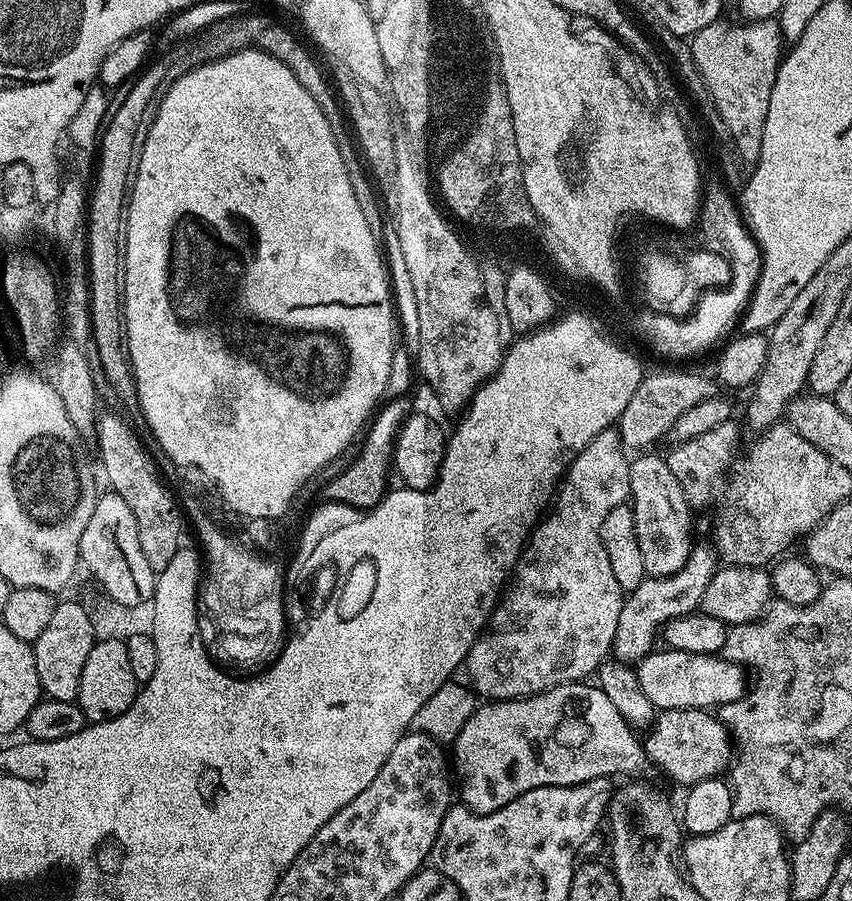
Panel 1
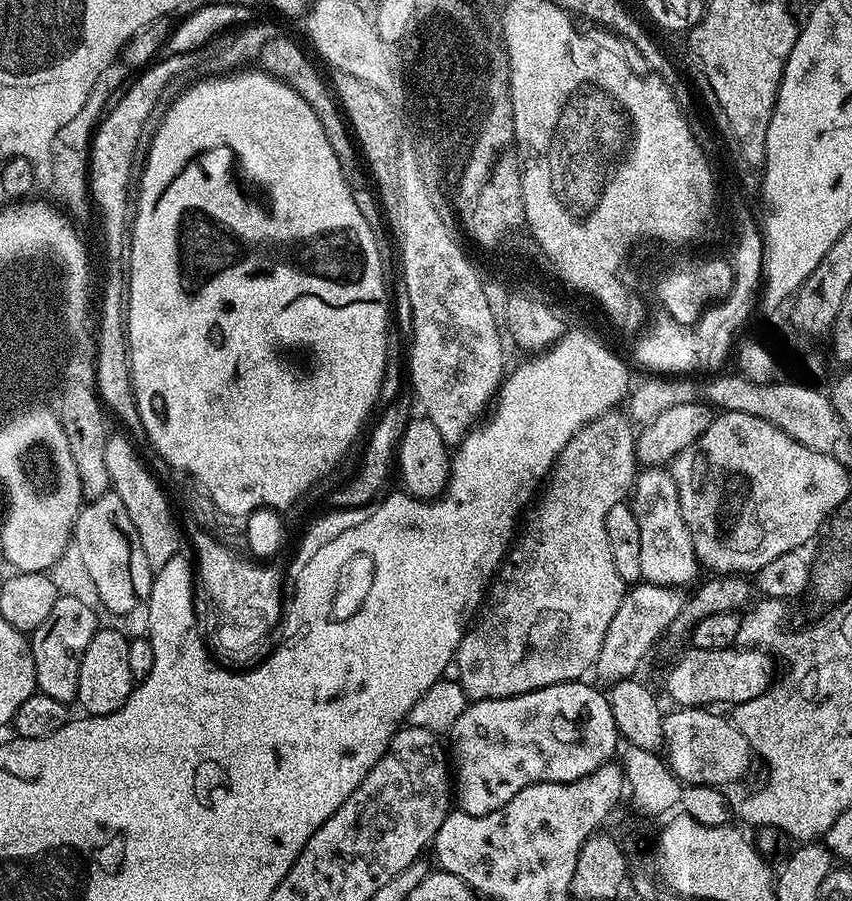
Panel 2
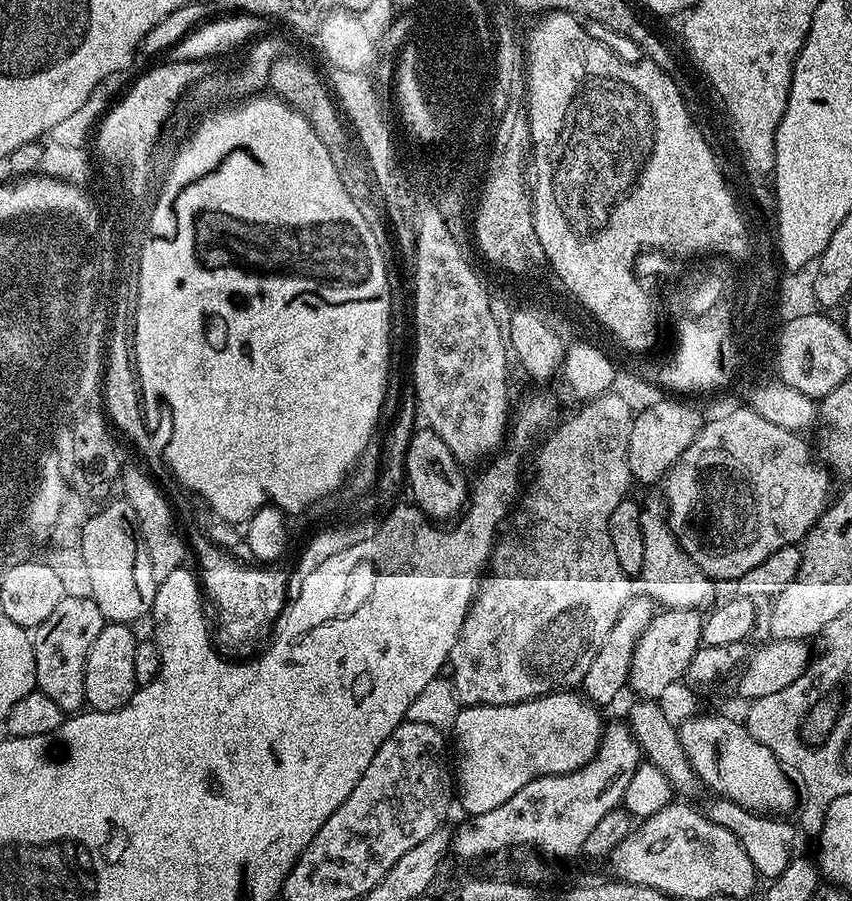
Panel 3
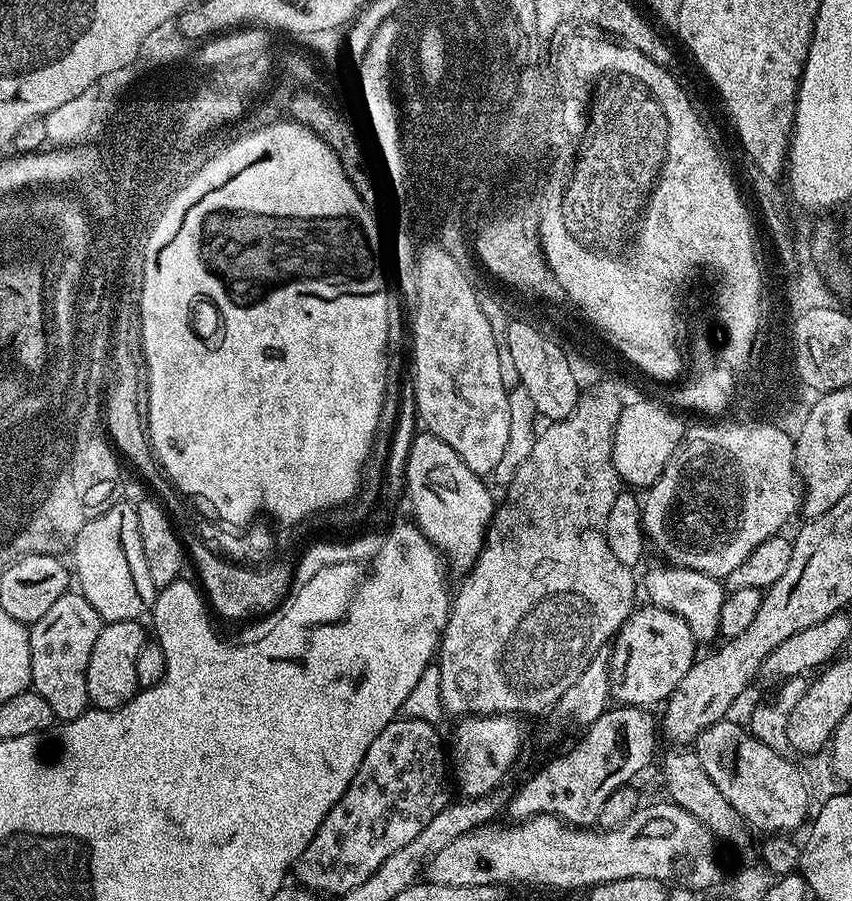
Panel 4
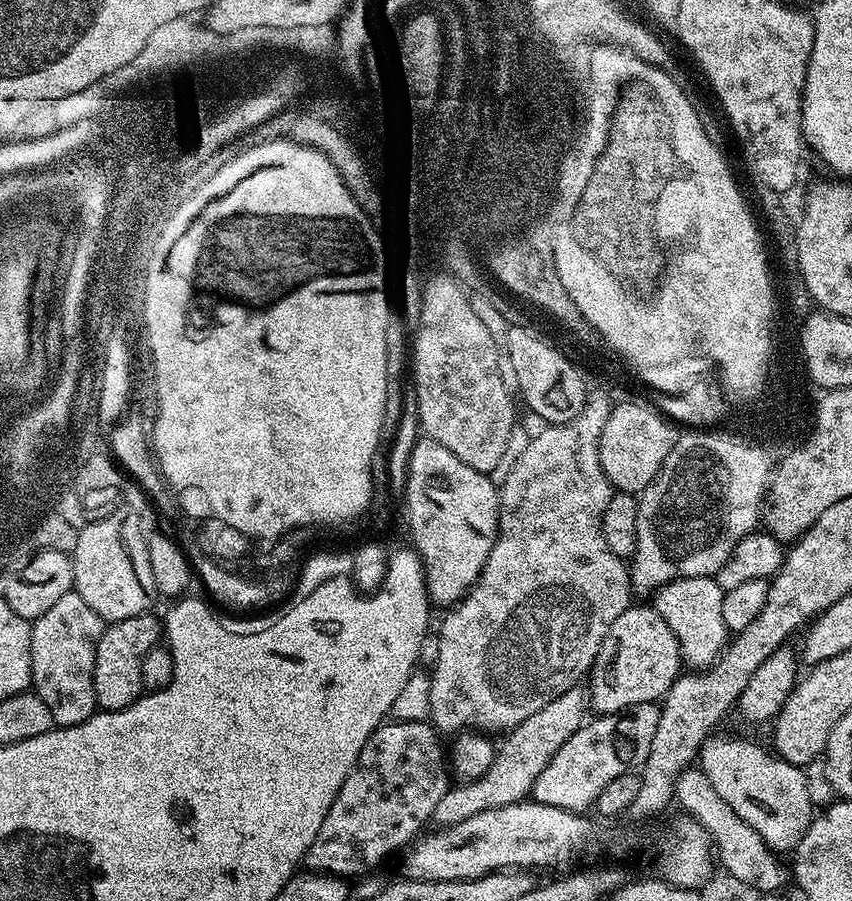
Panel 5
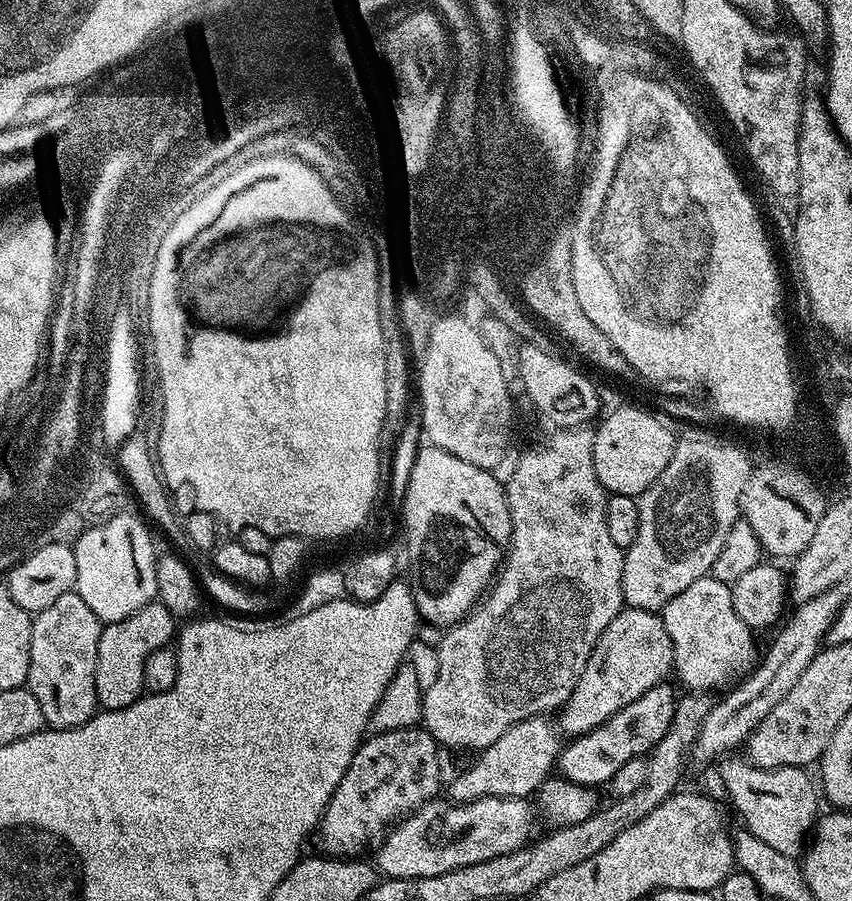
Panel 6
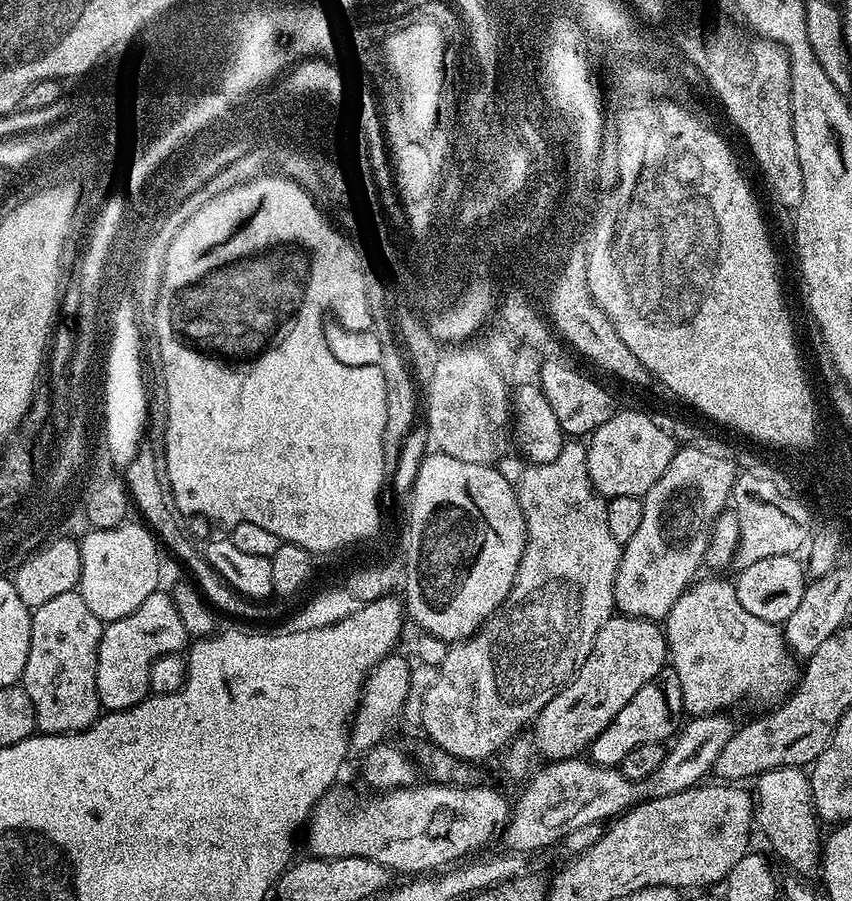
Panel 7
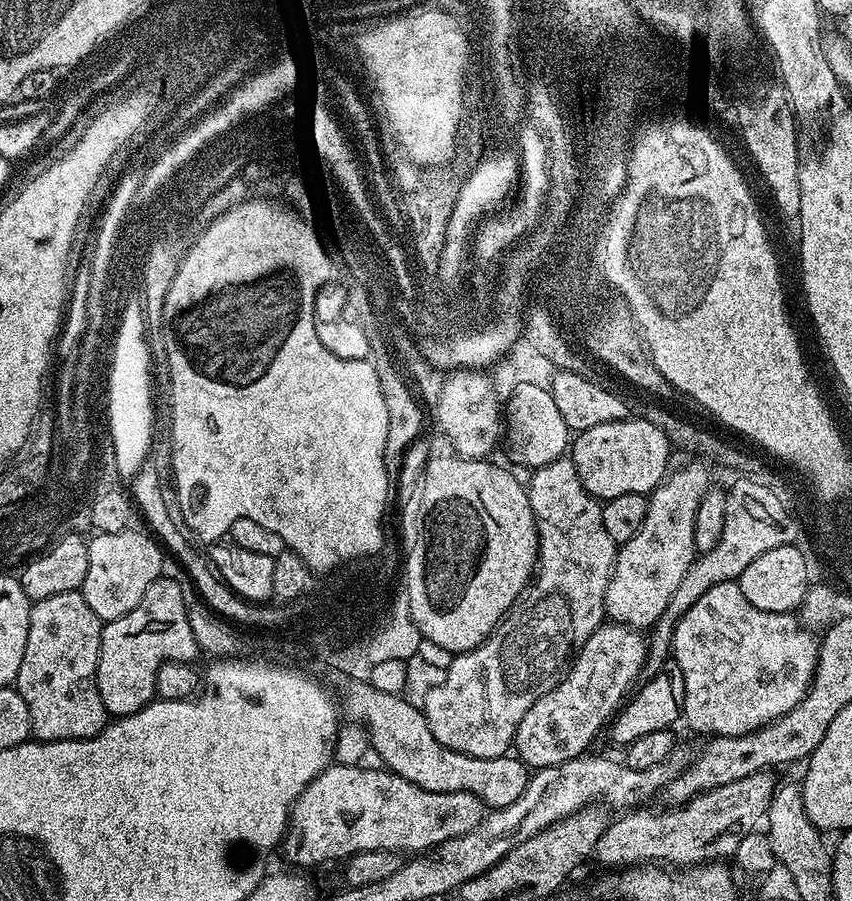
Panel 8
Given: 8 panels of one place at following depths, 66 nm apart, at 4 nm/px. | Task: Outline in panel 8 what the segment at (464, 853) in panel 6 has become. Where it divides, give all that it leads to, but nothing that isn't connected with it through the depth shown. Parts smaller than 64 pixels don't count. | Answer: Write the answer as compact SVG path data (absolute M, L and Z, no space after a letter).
M329 763L324 772L302 790L288 818L288 830L282 841L282 853L292 865L300 870L316 868L331 860L347 861L359 852L395 852L397 854L423 854L430 852L450 838L458 838L479 826L486 815L485 805L474 794L465 792L431 792L406 782L398 774L383 767L353 766L351 764Z

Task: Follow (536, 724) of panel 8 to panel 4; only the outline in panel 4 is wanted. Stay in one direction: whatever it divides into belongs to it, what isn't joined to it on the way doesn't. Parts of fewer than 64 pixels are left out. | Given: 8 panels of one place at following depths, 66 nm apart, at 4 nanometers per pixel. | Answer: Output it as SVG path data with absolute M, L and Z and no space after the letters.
M647 606L637 607L628 620L620 627L620 631L614 637L614 643L610 651L610 667L612 669L612 696L624 706L653 706L667 701L669 694L686 678L686 671L696 661L694 647L696 641L689 624L678 614L668 612L664 608Z

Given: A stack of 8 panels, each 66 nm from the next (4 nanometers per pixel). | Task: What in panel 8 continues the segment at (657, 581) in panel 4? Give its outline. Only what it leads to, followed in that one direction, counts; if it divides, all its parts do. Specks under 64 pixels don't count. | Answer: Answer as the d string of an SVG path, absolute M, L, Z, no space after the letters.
M729 582L726 584L715 584L686 614L676 623L676 629L672 635L672 652L678 667L682 670L684 679L684 711L682 713L683 723L688 723L696 732L701 732L704 738L713 736L741 736L750 734L767 724L773 724L782 714L794 710L798 702L808 693L808 688L812 684L812 676L816 672L816 659L820 653L820 645L817 637L808 628L801 623L799 619L791 612L767 612L758 610L758 606L753 606L751 602L746 602L746 594L742 594L739 583Z

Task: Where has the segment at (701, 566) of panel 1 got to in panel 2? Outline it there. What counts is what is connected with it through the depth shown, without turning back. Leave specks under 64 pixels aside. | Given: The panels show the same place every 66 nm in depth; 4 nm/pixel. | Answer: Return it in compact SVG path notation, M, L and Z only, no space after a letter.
M643 582L631 585L625 591L614 618L610 618L606 638L602 638L602 650L598 650L594 665L595 675L600 675L608 686L617 684L619 680L633 679L639 673L636 671L639 670L640 663L647 658L648 651L659 642L660 635L671 629L683 610L685 599L685 593L678 588Z

